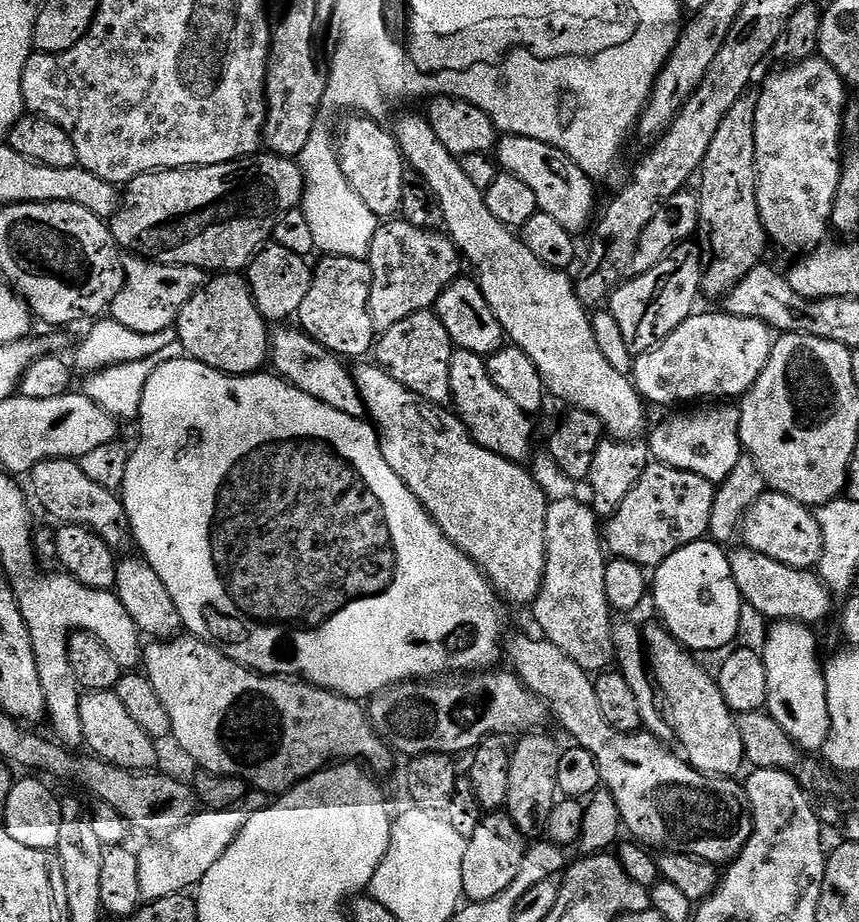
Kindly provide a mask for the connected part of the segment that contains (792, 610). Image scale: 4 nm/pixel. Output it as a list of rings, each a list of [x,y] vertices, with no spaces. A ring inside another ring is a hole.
[[[739,547],[731,549],[728,560],[743,603],[749,609],[752,607],[758,615],[765,616],[768,622],[797,620],[799,624],[817,626],[827,618],[834,596],[815,571],[782,566],[782,562],[774,562],[774,558],[758,554],[758,550]]]

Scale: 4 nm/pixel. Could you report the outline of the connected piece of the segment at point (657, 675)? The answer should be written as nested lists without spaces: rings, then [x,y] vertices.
[[[645,623],[642,631],[652,679],[656,681],[675,739],[680,739],[688,763],[705,776],[739,777],[740,767],[745,767],[746,761],[738,716],[726,706],[715,675],[708,673],[662,623]]]

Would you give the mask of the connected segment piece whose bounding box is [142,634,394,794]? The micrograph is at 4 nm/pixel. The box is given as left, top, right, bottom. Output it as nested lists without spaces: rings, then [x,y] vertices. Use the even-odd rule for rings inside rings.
[[[181,634],[173,639],[163,642],[152,642],[143,649],[142,668],[148,677],[148,681],[158,690],[158,698],[162,698],[162,706],[166,706],[166,714],[170,714],[170,726],[174,740],[180,743],[180,748],[199,766],[203,771],[215,772],[217,776],[236,776],[244,780],[255,791],[267,792],[269,794],[283,794],[289,788],[294,788],[304,780],[310,779],[316,772],[321,772],[337,762],[363,762],[373,773],[388,772],[392,768],[394,753],[388,746],[387,740],[383,740],[372,728],[368,721],[368,713],[365,705],[359,700],[341,696],[328,691],[327,688],[317,688],[307,682],[297,682],[292,678],[281,678],[279,676],[265,676],[253,672],[250,668],[243,668],[238,662],[234,662],[224,652],[219,652],[213,644],[205,640],[198,640],[191,634]]]

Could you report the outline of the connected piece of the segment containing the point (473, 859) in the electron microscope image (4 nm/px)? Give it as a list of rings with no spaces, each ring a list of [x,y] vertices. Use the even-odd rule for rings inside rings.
[[[497,810],[485,815],[478,830],[467,837],[465,857],[462,859],[463,899],[474,904],[484,904],[490,898],[498,898],[498,894],[502,894],[502,890],[506,890],[518,878],[525,851],[526,838],[507,814]]]

